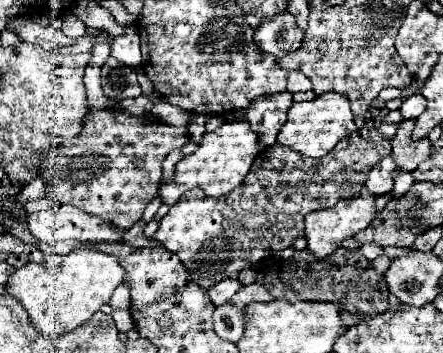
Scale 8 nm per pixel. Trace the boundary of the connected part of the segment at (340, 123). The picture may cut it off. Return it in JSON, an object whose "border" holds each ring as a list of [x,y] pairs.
{"border":[[[325,92],[321,96],[317,96],[311,102],[301,102],[301,104],[293,104],[287,112],[287,122],[283,124],[277,142],[281,146],[289,146],[293,150],[297,150],[303,156],[311,156],[311,158],[323,158],[325,154],[329,154],[335,144],[345,138],[347,134],[351,134],[353,130],[357,130],[355,122],[353,122],[353,114],[349,110],[349,100],[343,94],[337,92]]]}

